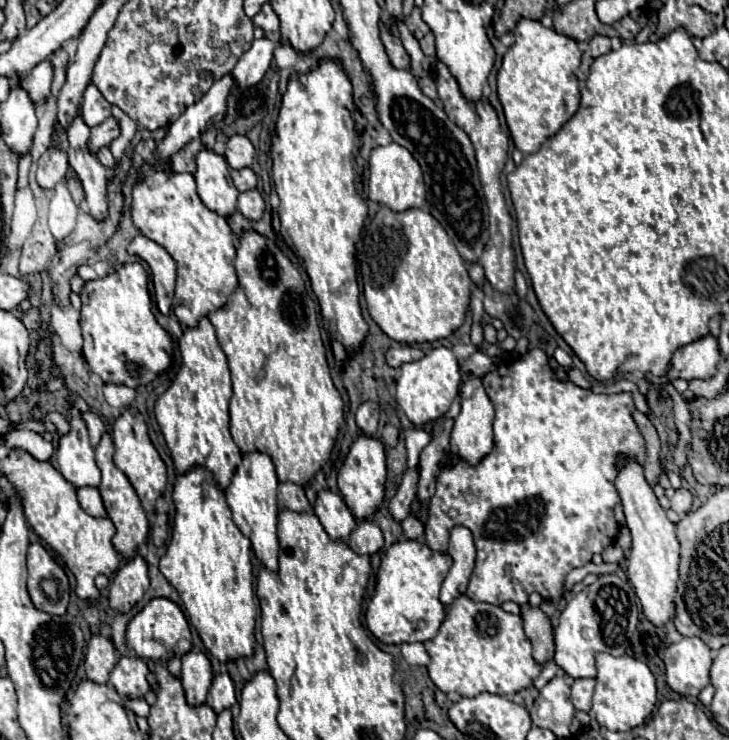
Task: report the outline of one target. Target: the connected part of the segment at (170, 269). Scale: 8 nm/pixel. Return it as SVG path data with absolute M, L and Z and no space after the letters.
M136 235L130 245L128 253L144 259L152 271L152 283L156 291L156 305L158 309L168 315L172 297L174 297L174 287L176 287L176 263L170 257L170 253L154 243L152 239L144 235Z

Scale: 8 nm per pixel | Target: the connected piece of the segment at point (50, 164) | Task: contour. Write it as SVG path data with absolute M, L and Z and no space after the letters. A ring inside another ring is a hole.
M62 131L58 135L58 143L54 147L48 147L48 151L38 161L36 181L42 189L54 189L64 179L68 171L66 151L68 151L68 139L66 133Z

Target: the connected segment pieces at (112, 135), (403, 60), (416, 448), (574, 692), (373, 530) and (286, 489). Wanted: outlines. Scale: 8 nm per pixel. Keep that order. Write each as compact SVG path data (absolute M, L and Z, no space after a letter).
M108 117L104 123L100 123L98 127L94 127L90 131L90 139L88 139L88 151L96 153L102 147L108 147L116 137L120 135L120 125L114 117Z
M380 21L380 39L382 39L384 47L386 47L386 53L388 53L390 63L392 63L396 69L408 69L410 57L408 57L406 49L402 47L400 37L394 37L394 35L386 29L386 25L384 25L382 21Z
M406 427L404 429L404 437L406 437L406 449L408 449L408 465L416 467L418 463L418 455L420 451L430 443L432 435L424 429L416 429L416 427Z
M574 679L570 687L570 699L578 711L590 711L596 679Z
M370 519L358 521L358 527L352 531L352 535L348 539L348 547L352 551L358 551L358 555L374 555L382 549L382 545L384 545L382 531Z
M288 481L280 483L278 501L280 501L282 509L290 509L290 511L296 511L296 513L302 513L302 511L310 509L310 503L308 503L302 487L298 487L294 483L288 483Z

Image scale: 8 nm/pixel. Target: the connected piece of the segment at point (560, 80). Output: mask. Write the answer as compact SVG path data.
M520 19L514 29L514 45L508 47L498 71L498 99L504 107L506 123L516 149L534 153L540 145L560 131L560 127L578 111L580 91L576 71L582 51L578 43L534 19Z

